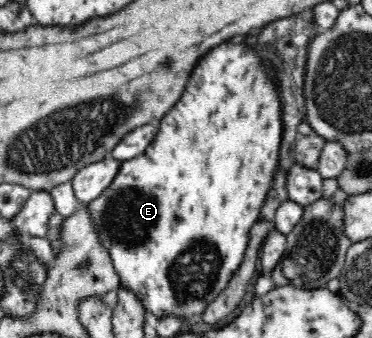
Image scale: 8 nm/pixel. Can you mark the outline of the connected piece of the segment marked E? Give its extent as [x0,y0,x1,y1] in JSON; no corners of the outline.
[89,40,283,322]

